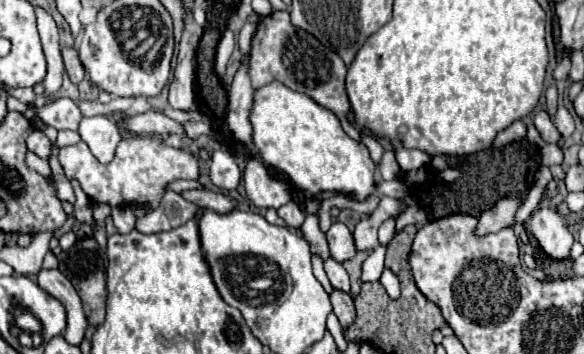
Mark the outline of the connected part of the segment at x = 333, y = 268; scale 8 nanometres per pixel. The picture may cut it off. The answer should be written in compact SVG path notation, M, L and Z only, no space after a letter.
M328 258L328 260L324 262L324 270L326 270L328 280L332 282L332 286L334 286L336 290L350 294L350 282L348 282L348 274L346 274L346 270L344 270L344 266L342 266L340 262L336 262L334 258Z

